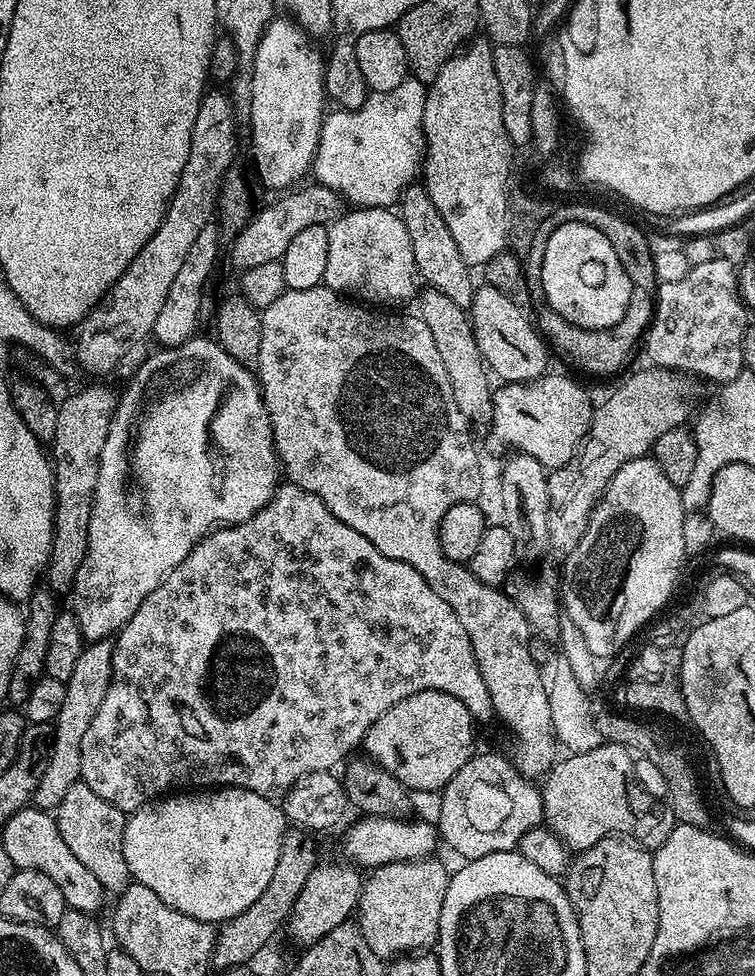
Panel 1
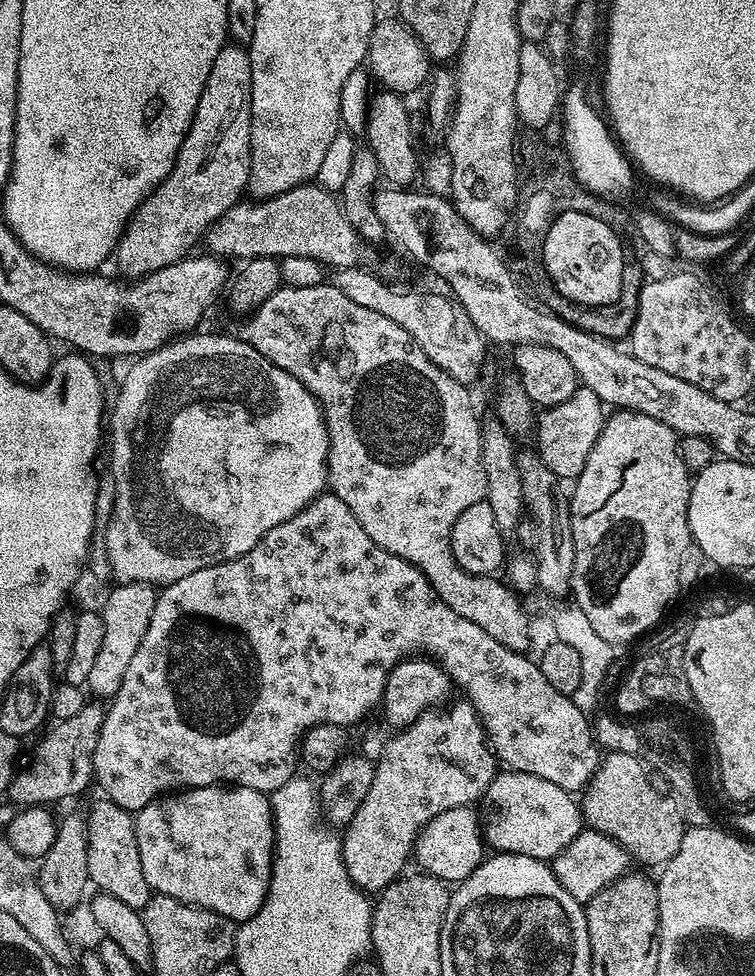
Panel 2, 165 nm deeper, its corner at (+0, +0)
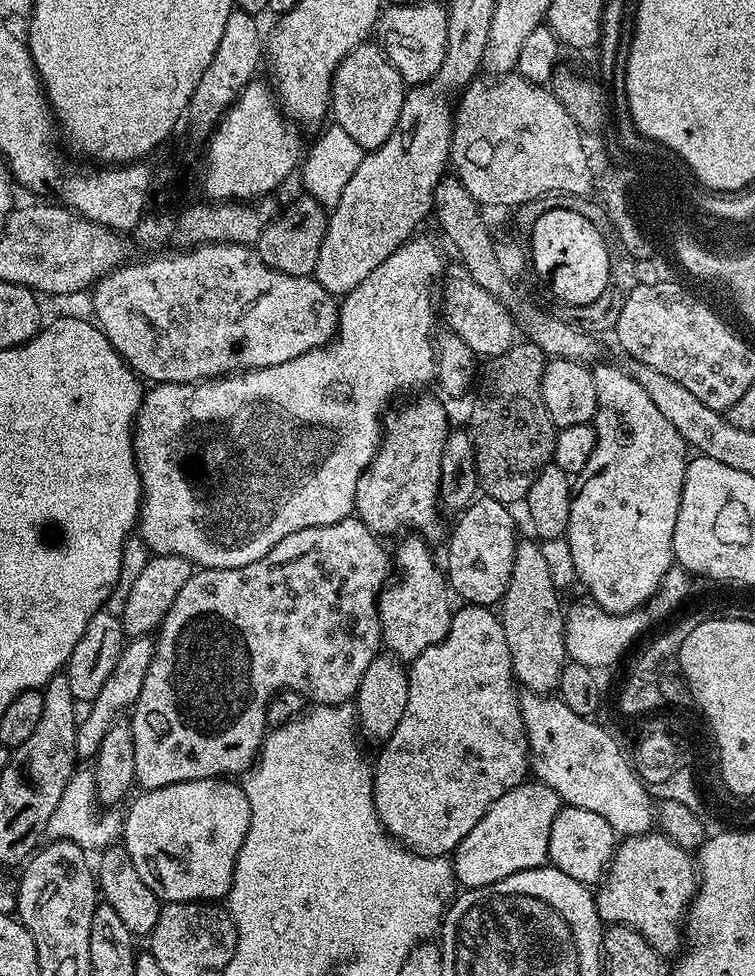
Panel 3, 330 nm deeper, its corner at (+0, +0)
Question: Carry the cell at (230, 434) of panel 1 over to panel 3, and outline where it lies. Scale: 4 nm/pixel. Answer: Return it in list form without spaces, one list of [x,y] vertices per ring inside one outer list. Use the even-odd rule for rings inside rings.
[[[413,235],[400,245],[382,266],[370,270],[366,278],[354,290],[350,290],[338,304],[338,327],[334,339],[323,348],[312,348],[298,358],[279,362],[268,362],[263,366],[252,366],[247,370],[237,370],[226,376],[202,380],[195,384],[156,384],[145,391],[140,409],[136,415],[132,448],[136,451],[136,473],[140,476],[140,519],[138,535],[149,553],[158,556],[181,556],[197,569],[237,568],[250,562],[258,562],[282,538],[298,530],[314,526],[330,526],[342,518],[353,515],[356,507],[356,491],[360,476],[370,466],[380,449],[382,439],[382,420],[380,407],[388,396],[395,392],[408,392],[420,388],[437,379],[437,349],[434,347],[432,327],[438,320],[438,308],[432,305],[431,288],[445,275],[444,256],[440,248],[428,236]]]

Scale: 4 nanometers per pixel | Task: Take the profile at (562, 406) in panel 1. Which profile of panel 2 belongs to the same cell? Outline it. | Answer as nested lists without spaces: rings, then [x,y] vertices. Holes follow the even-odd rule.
[[[583,386],[577,387],[576,392],[566,398],[566,402],[543,409],[534,424],[539,463],[549,468],[552,475],[561,481],[575,481],[582,474],[582,466],[586,466],[590,450],[594,450],[594,442],[598,442],[598,434],[604,429],[605,419],[606,406],[598,394],[594,394],[594,390]]]

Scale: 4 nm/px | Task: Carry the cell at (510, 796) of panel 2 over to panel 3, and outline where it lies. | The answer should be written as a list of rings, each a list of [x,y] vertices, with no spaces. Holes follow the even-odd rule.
[[[564,806],[554,818],[554,826],[550,830],[548,859],[551,867],[562,870],[562,874],[570,874],[570,878],[592,886],[608,871],[617,843],[618,833],[606,818],[601,818],[594,810]]]

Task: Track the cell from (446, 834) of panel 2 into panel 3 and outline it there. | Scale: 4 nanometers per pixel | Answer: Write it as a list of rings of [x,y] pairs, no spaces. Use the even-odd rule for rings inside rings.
[[[525,782],[506,790],[482,814],[478,826],[458,842],[454,853],[457,885],[465,889],[481,888],[522,870],[545,867],[549,863],[550,830],[561,807],[560,796],[539,782]]]

